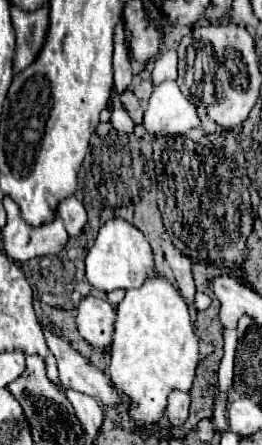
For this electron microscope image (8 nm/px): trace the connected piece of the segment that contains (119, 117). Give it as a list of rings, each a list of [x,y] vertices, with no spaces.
[[[113,107],[111,123],[113,123],[113,127],[115,127],[117,131],[123,131],[123,133],[127,133],[127,135],[131,135],[131,133],[133,133],[133,127],[135,127],[133,119],[129,117],[129,113],[127,113],[125,109],[119,109],[119,107]]]

